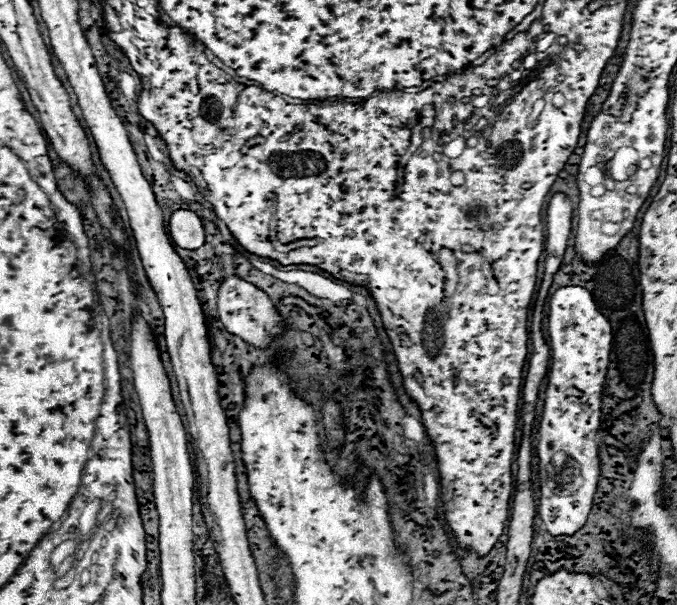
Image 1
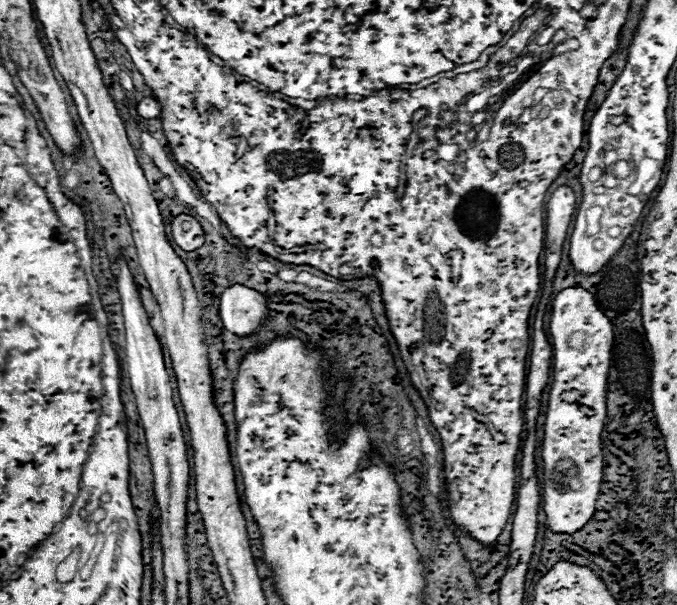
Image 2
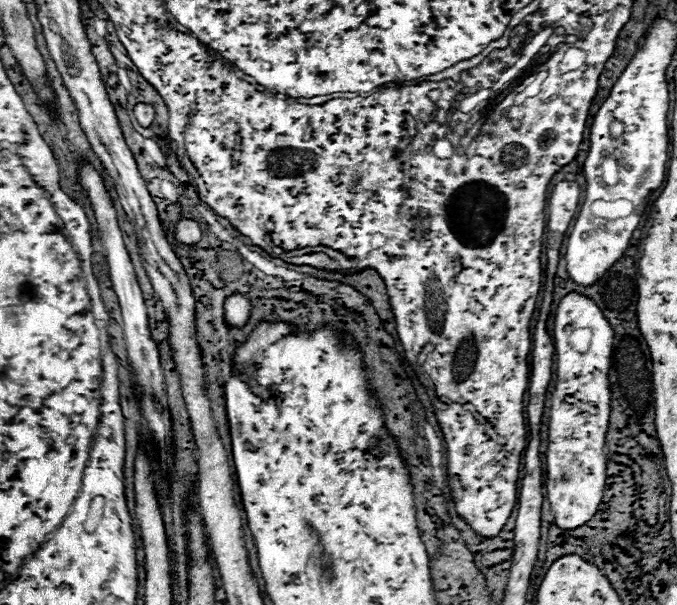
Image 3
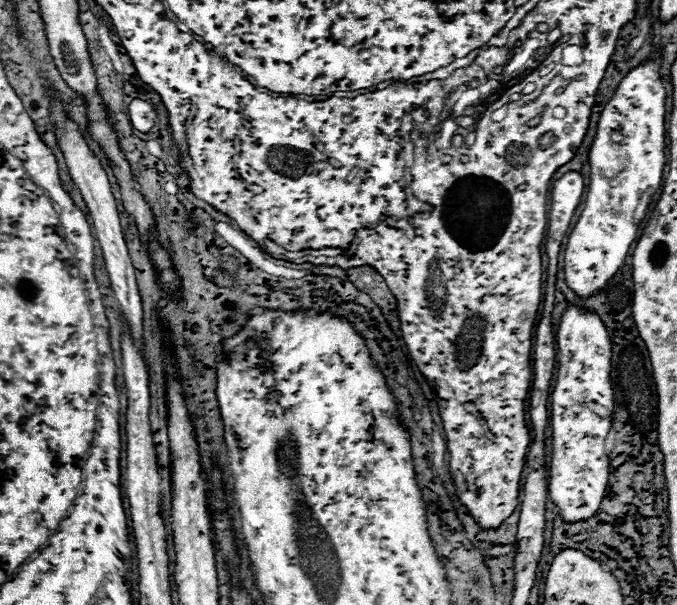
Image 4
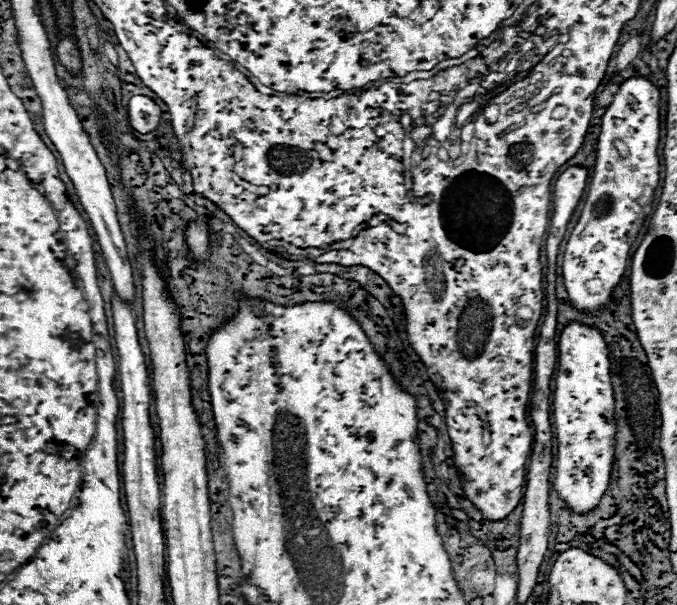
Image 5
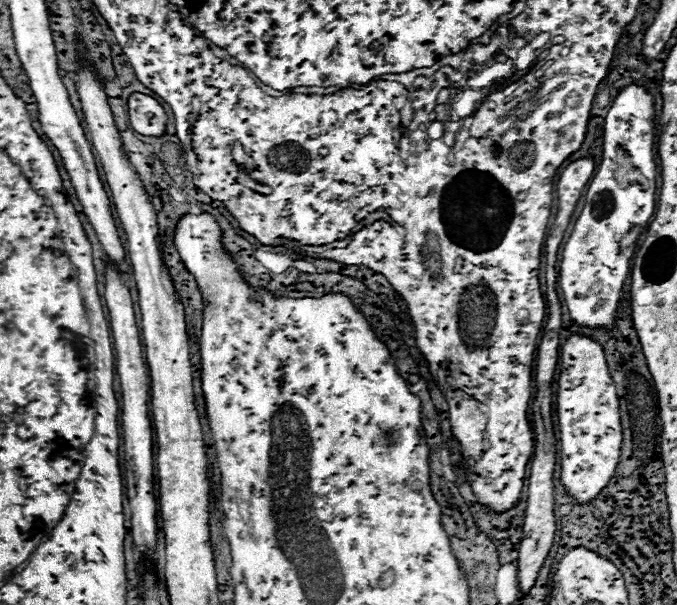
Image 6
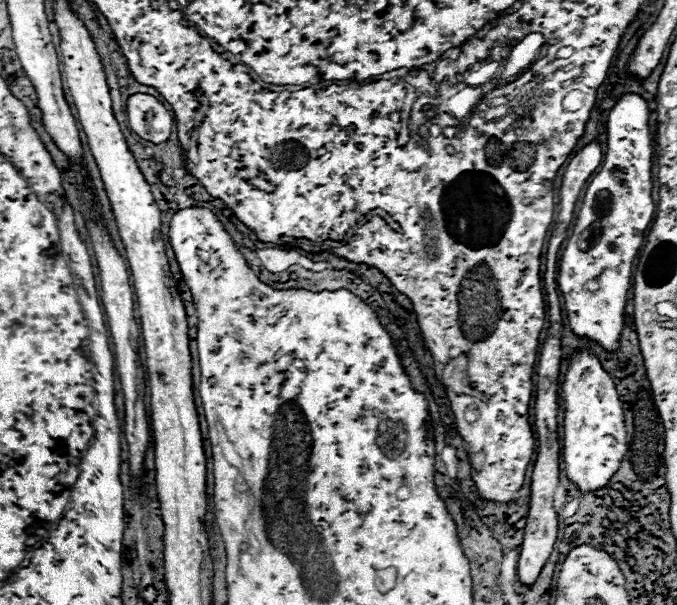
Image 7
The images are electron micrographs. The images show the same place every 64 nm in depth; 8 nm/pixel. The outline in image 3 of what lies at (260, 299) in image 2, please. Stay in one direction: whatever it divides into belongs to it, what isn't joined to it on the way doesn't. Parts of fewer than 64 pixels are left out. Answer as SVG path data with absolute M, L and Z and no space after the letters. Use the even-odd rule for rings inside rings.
M234 292L224 300L224 320L232 328L242 328L244 324L248 324L252 310L254 310L252 302L240 292Z

